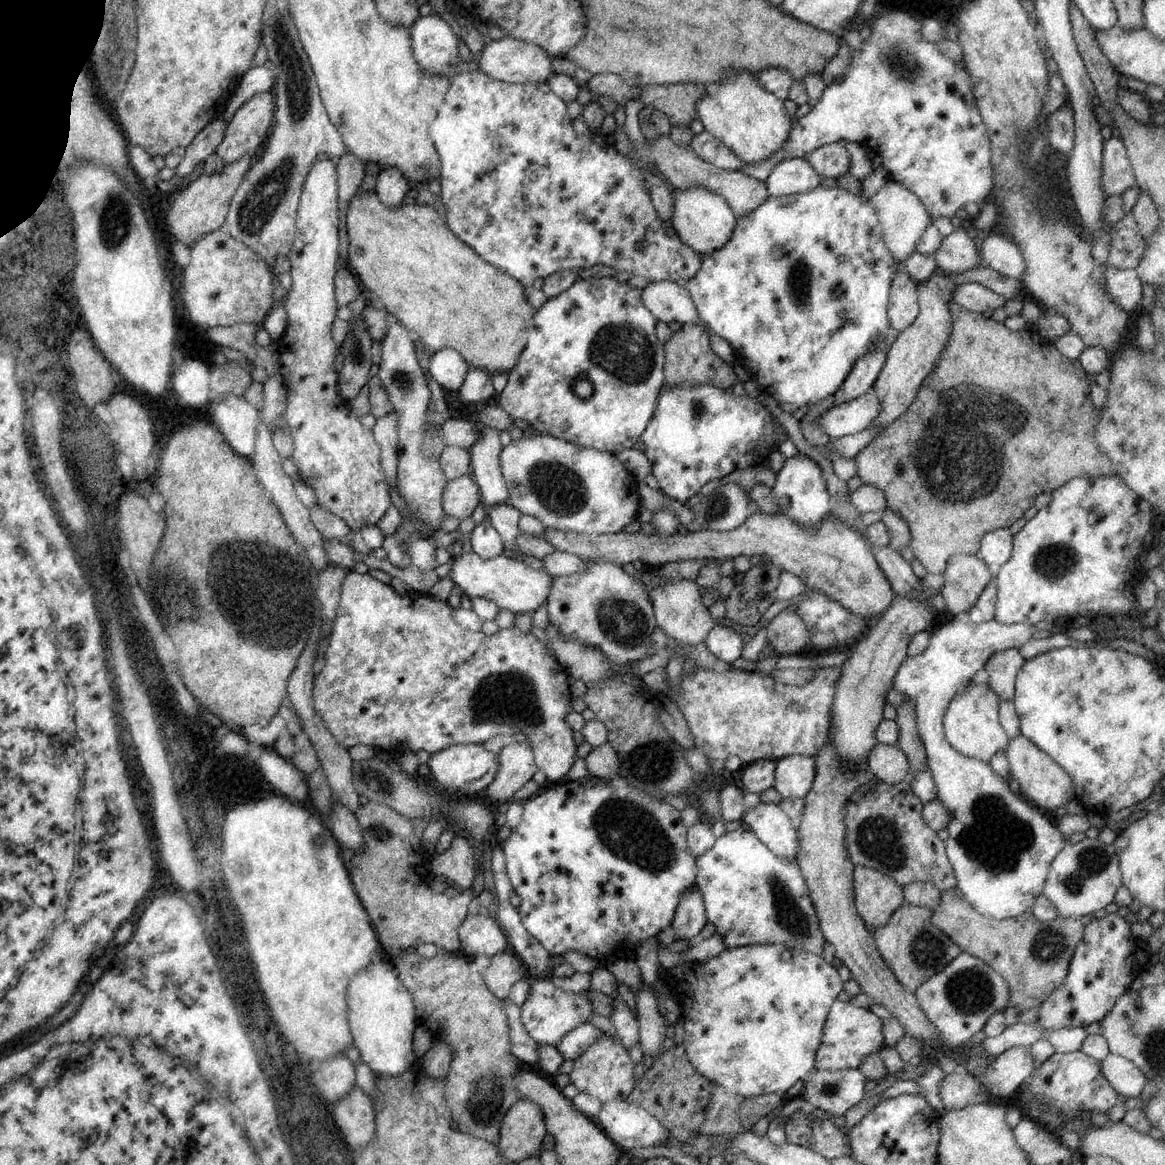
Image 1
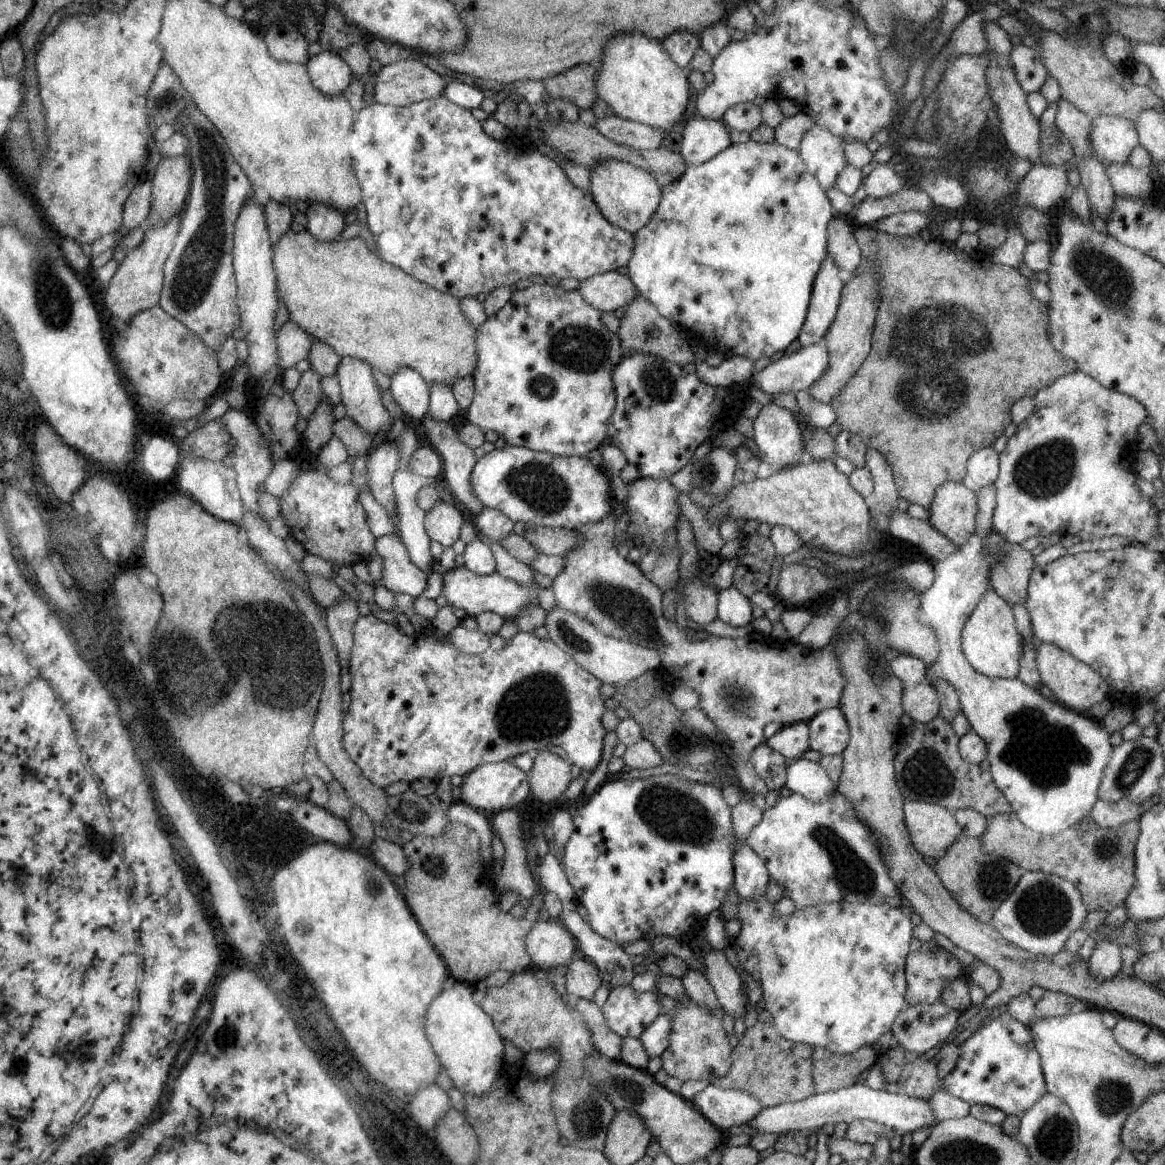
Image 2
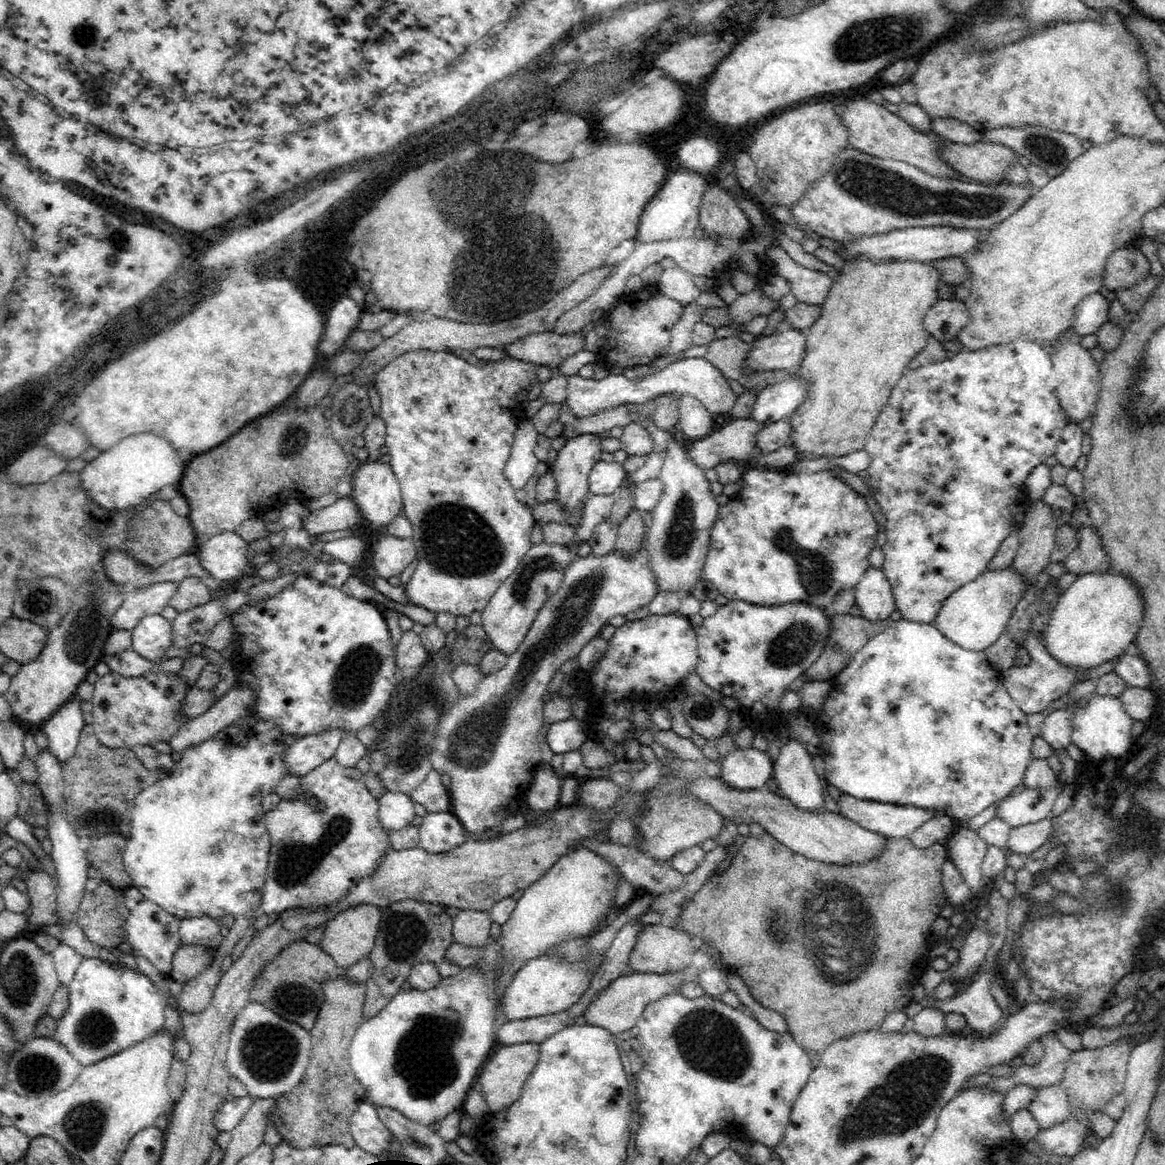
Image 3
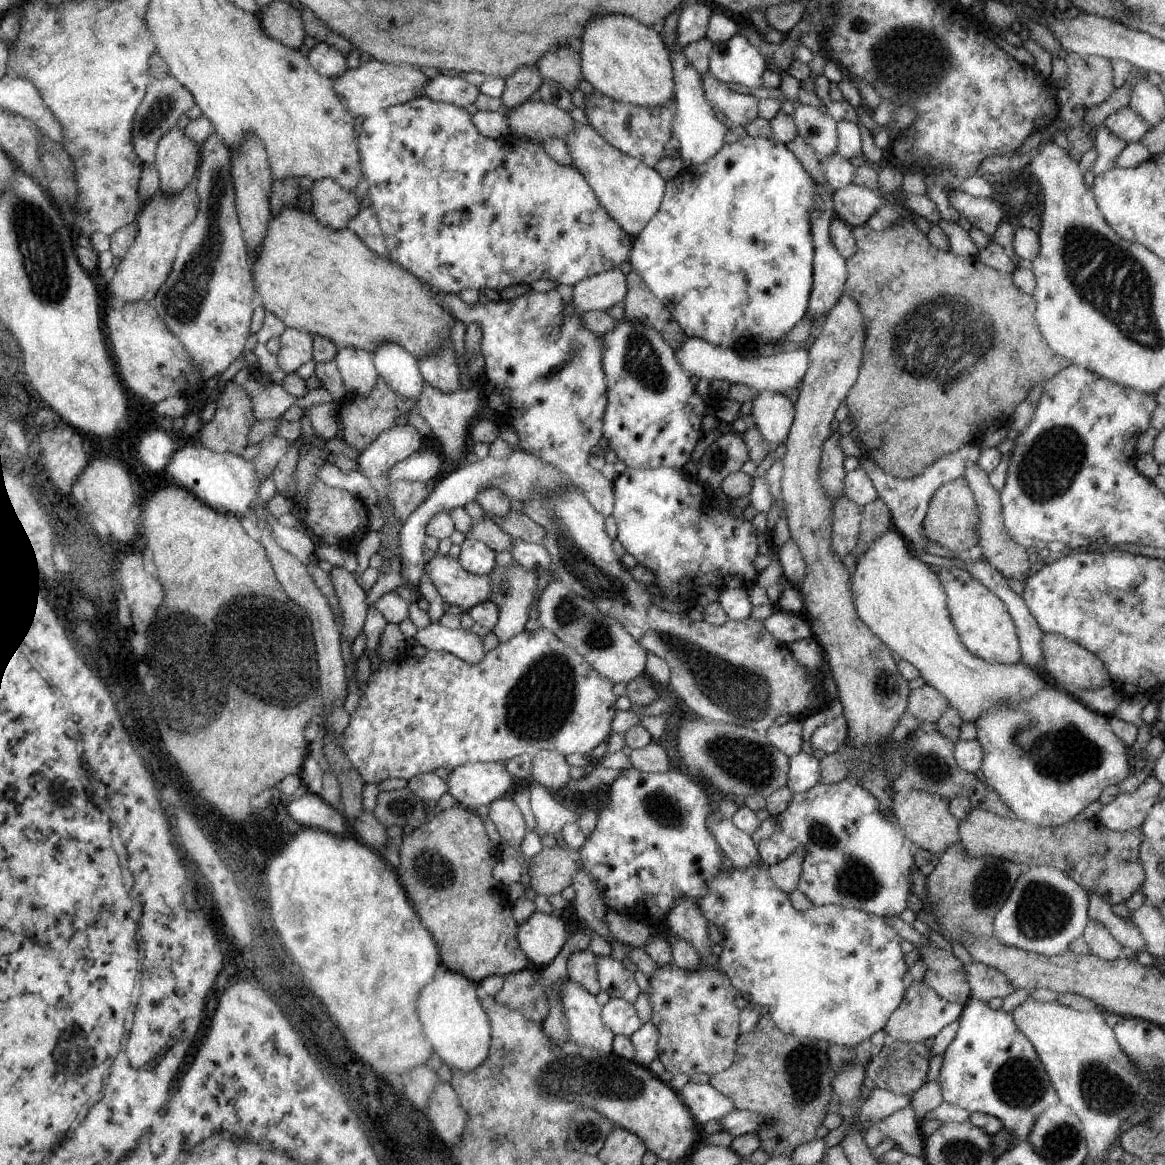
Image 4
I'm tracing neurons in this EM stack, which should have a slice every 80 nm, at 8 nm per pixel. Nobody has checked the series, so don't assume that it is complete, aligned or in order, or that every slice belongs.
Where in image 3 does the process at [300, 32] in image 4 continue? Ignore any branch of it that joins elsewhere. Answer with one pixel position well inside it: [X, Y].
[1128, 267]

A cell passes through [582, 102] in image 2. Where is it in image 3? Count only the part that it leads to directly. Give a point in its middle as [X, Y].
[1088, 557]

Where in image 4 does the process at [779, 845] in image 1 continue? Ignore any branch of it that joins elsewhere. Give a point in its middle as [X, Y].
[804, 771]

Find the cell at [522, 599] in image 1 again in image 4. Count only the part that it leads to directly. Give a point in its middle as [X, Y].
[457, 585]

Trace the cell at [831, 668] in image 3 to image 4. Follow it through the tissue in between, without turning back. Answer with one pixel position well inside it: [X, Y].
[641, 303]

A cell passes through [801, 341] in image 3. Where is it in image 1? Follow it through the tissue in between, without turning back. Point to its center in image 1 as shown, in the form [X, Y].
[424, 485]

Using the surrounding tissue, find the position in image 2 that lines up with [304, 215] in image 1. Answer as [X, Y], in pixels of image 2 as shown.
[238, 276]

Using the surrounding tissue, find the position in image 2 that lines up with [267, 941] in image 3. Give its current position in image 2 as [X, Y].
[932, 908]

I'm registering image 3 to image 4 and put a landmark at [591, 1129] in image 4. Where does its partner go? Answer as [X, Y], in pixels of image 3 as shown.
[36, 606]

